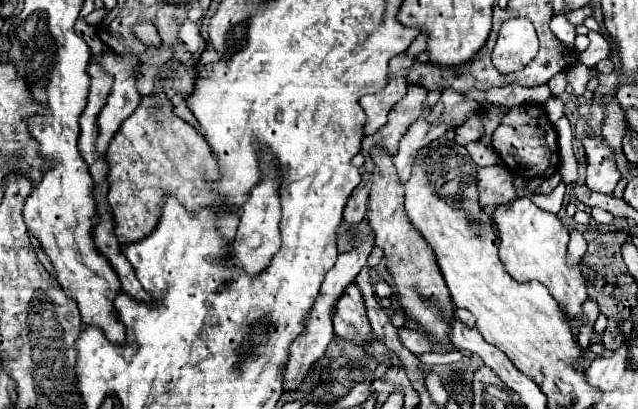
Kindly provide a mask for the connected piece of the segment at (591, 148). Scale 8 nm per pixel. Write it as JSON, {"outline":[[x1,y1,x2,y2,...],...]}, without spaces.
{"outline":[[589,134,583,138,583,150,585,150,585,162,587,162,585,184,595,192,611,194,617,182,621,180,613,148,605,142,603,136]]}

